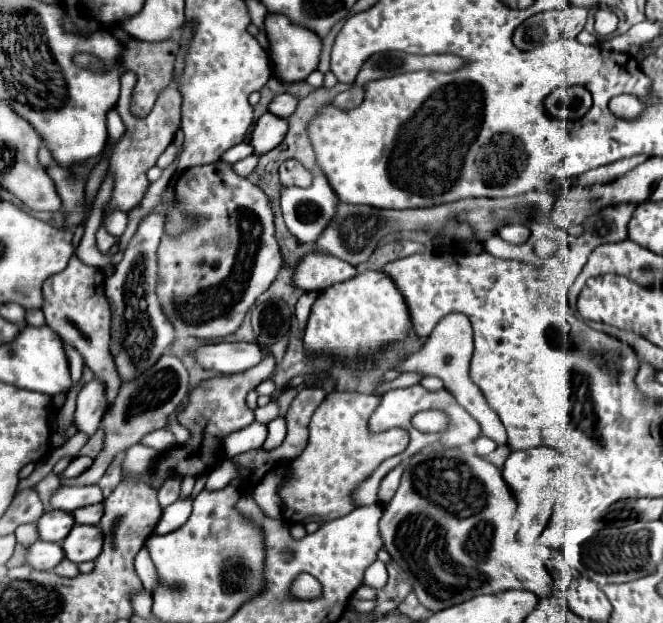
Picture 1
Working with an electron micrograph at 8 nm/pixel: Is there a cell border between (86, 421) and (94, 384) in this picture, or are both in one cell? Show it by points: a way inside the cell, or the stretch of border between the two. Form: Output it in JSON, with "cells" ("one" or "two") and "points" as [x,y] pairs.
{"cells":"one","points":[[92,403]]}

